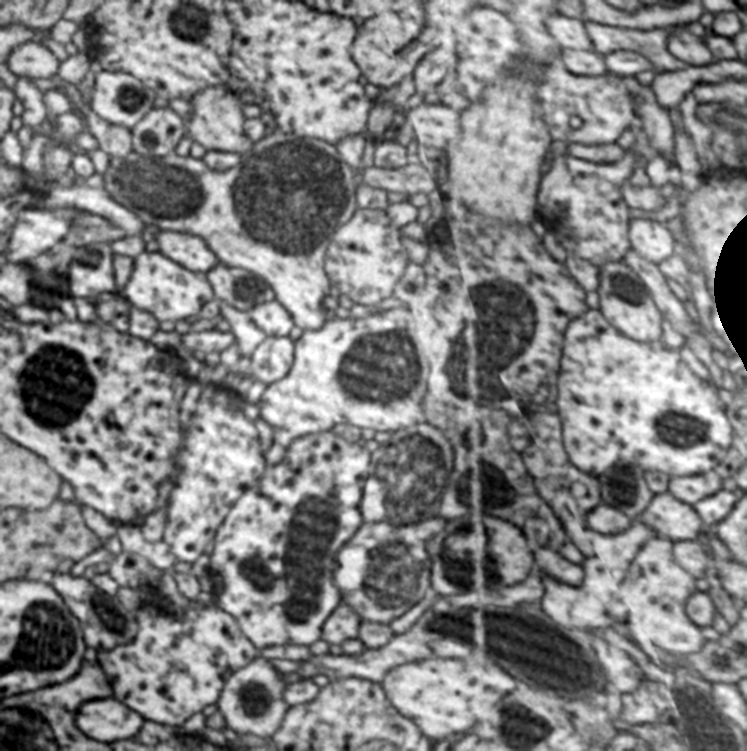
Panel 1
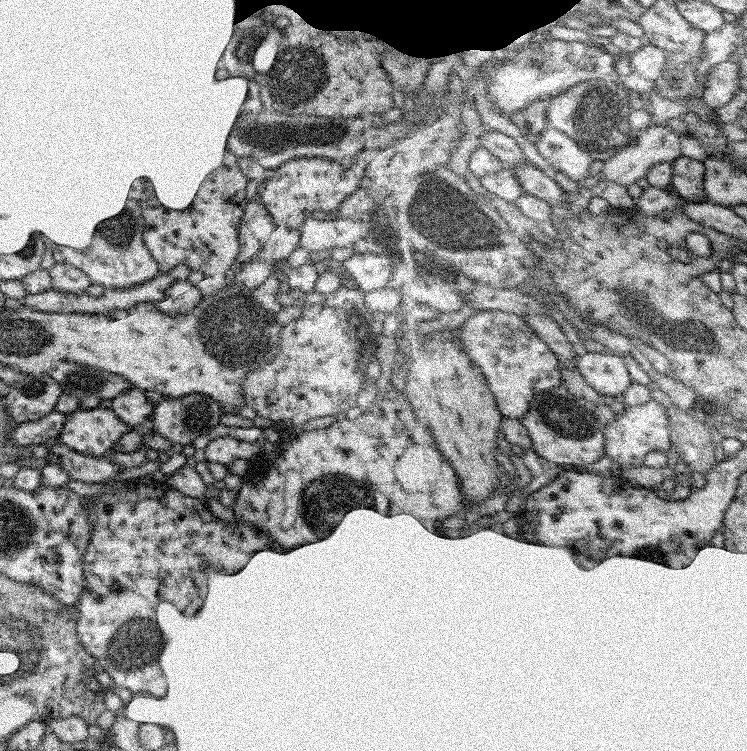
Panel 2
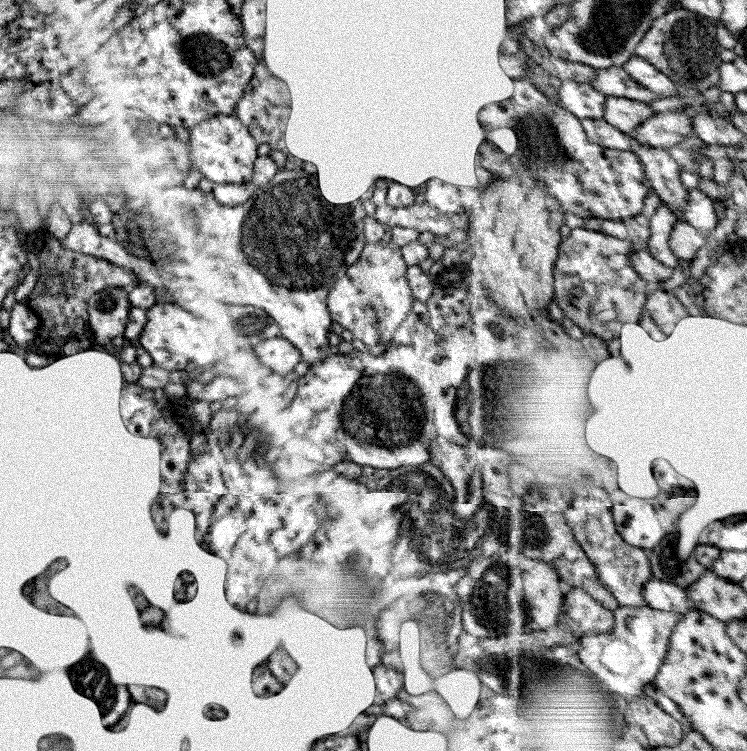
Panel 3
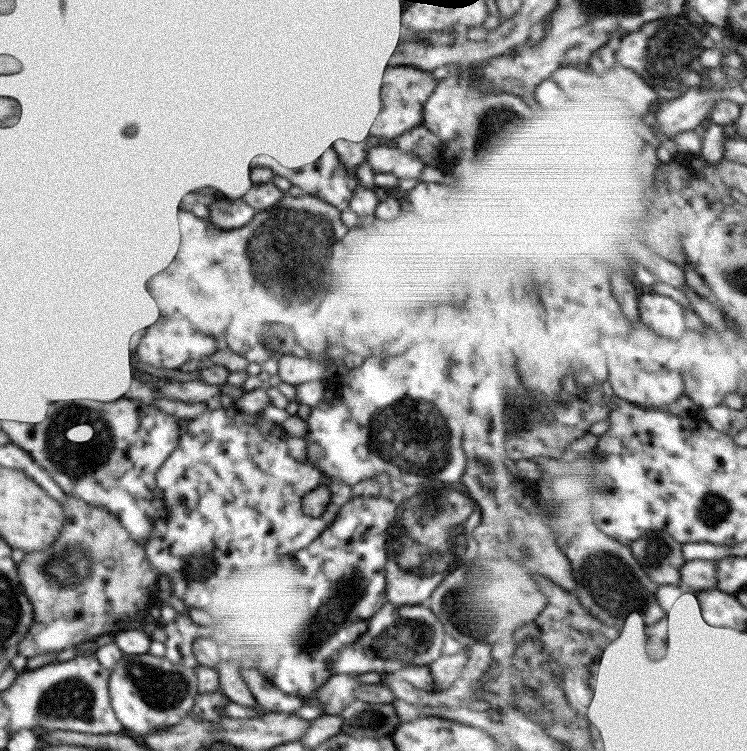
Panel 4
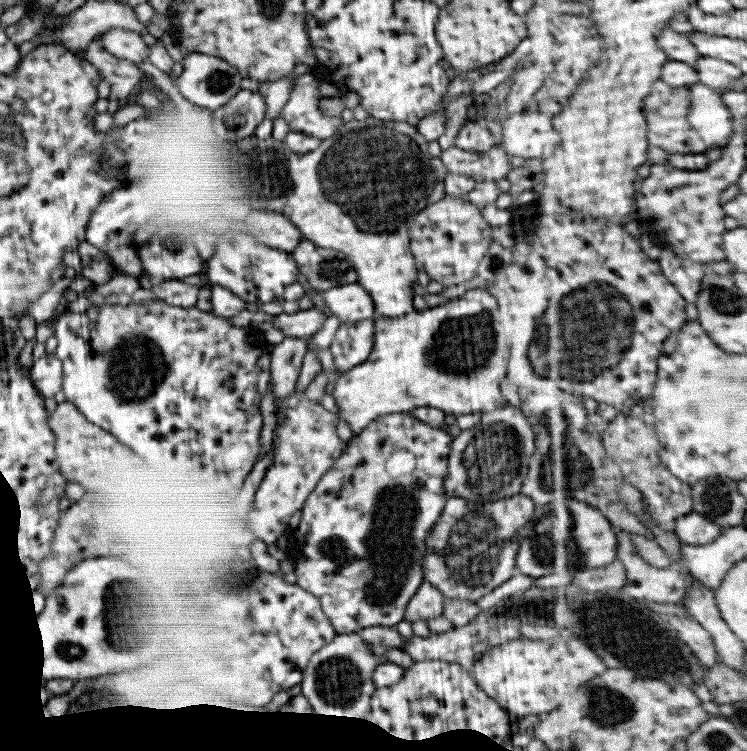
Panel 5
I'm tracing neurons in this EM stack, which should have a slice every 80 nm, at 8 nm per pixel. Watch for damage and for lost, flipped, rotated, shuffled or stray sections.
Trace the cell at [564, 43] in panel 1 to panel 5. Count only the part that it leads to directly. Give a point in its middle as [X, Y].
[681, 49]

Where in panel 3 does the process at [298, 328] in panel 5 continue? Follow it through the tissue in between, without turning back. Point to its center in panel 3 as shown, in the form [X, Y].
[220, 388]

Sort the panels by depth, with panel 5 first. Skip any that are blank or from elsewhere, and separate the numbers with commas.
5, 1, 3, 4, 2

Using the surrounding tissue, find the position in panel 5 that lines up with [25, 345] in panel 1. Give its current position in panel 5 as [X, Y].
[107, 326]

